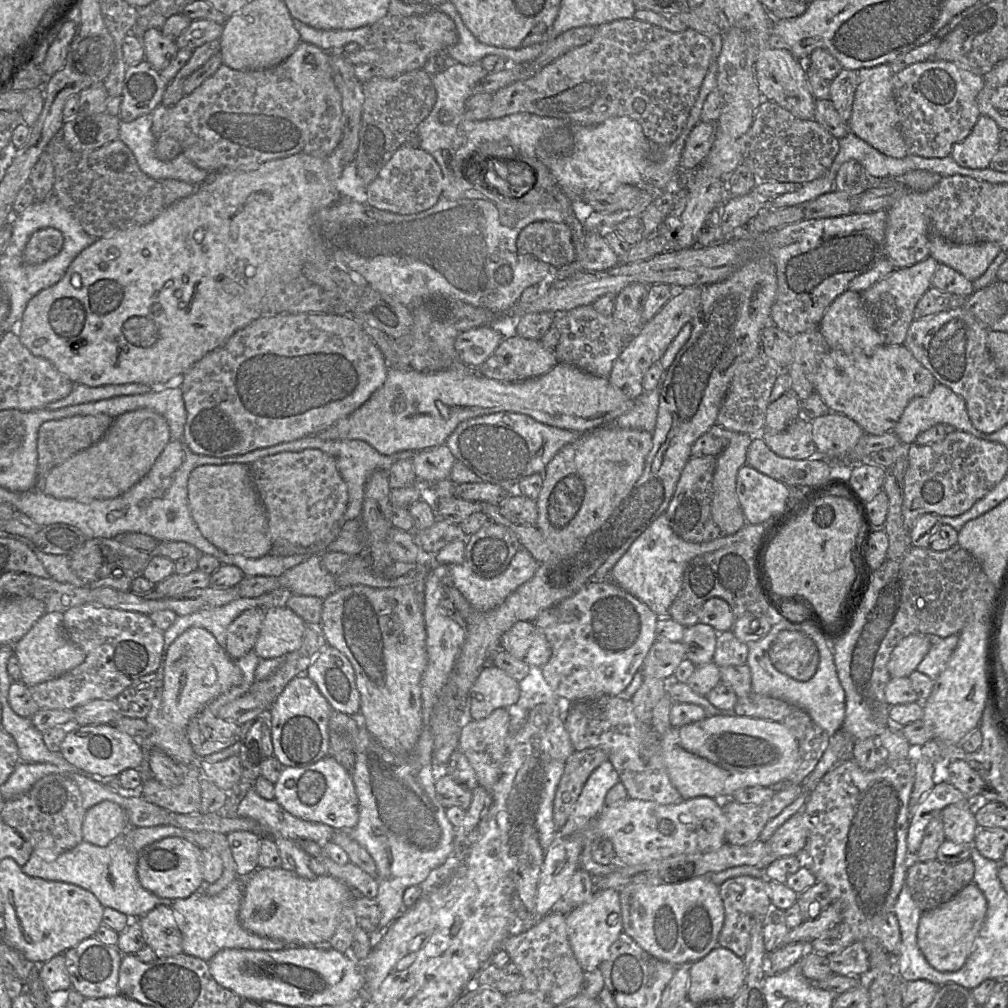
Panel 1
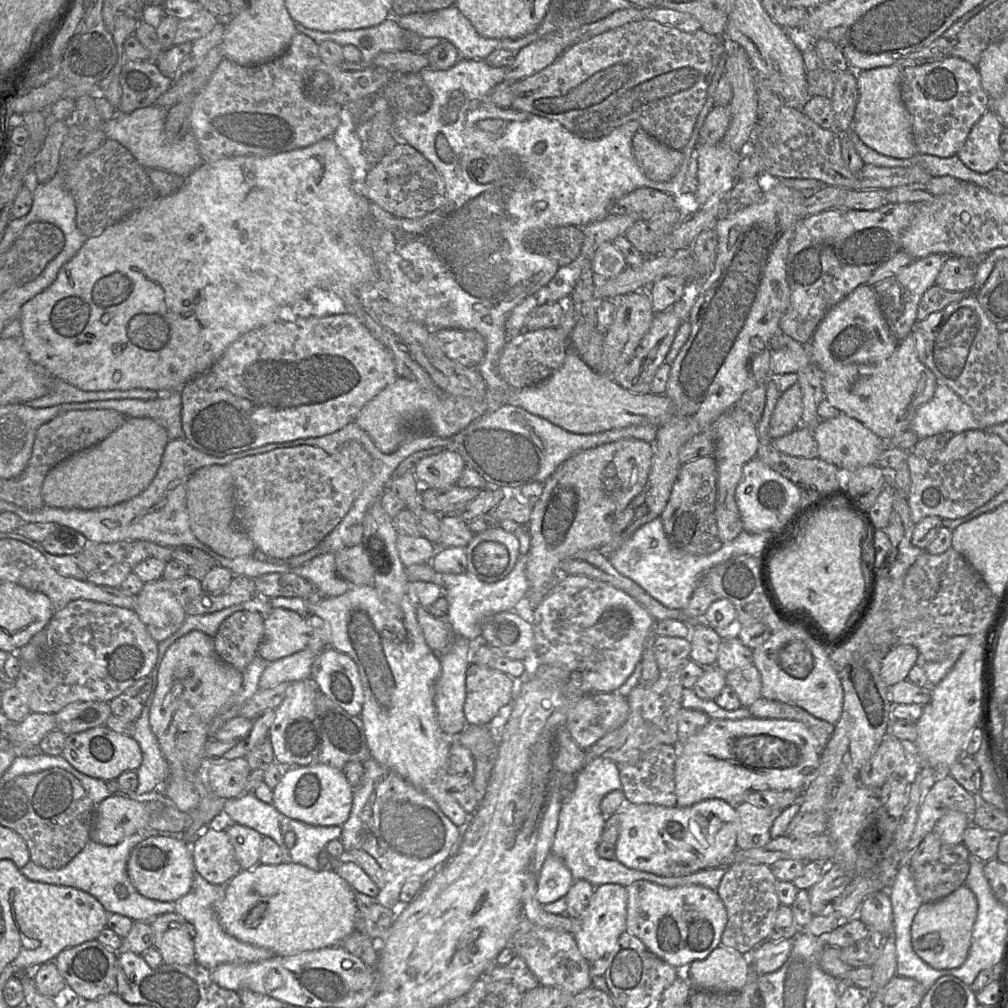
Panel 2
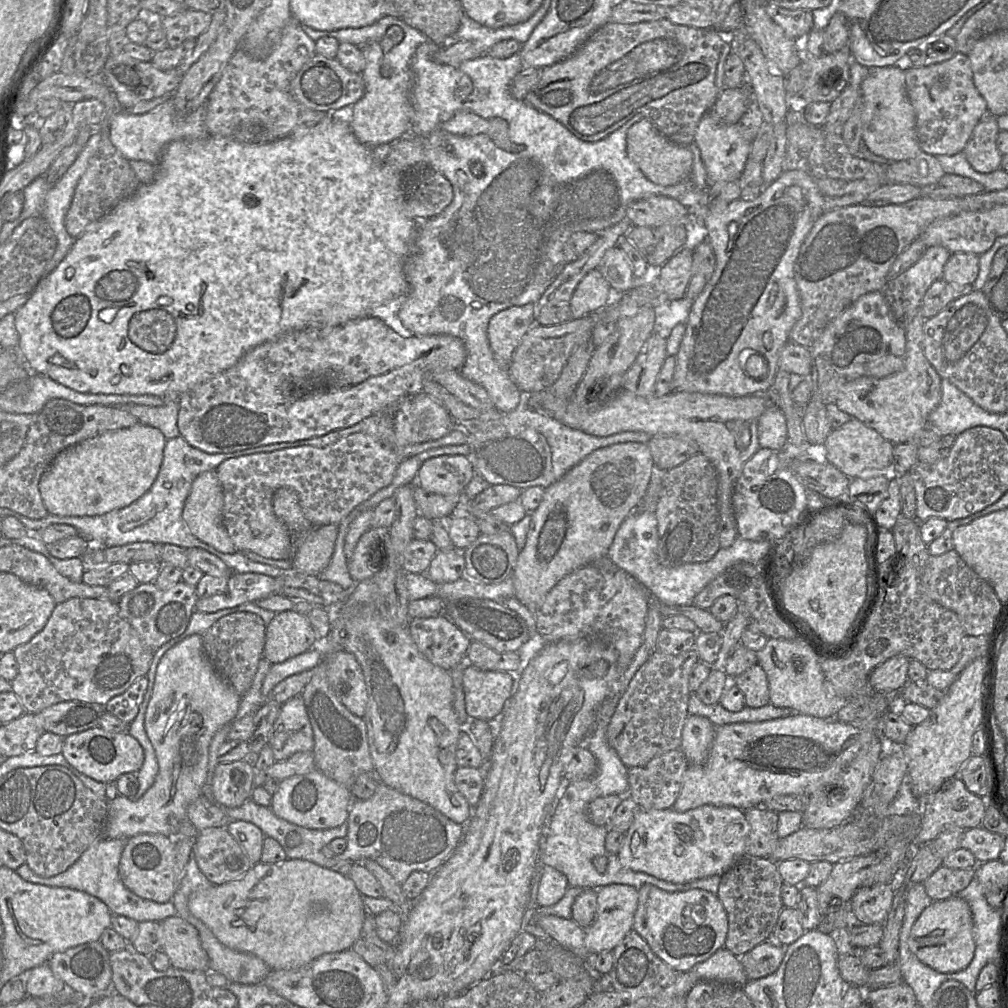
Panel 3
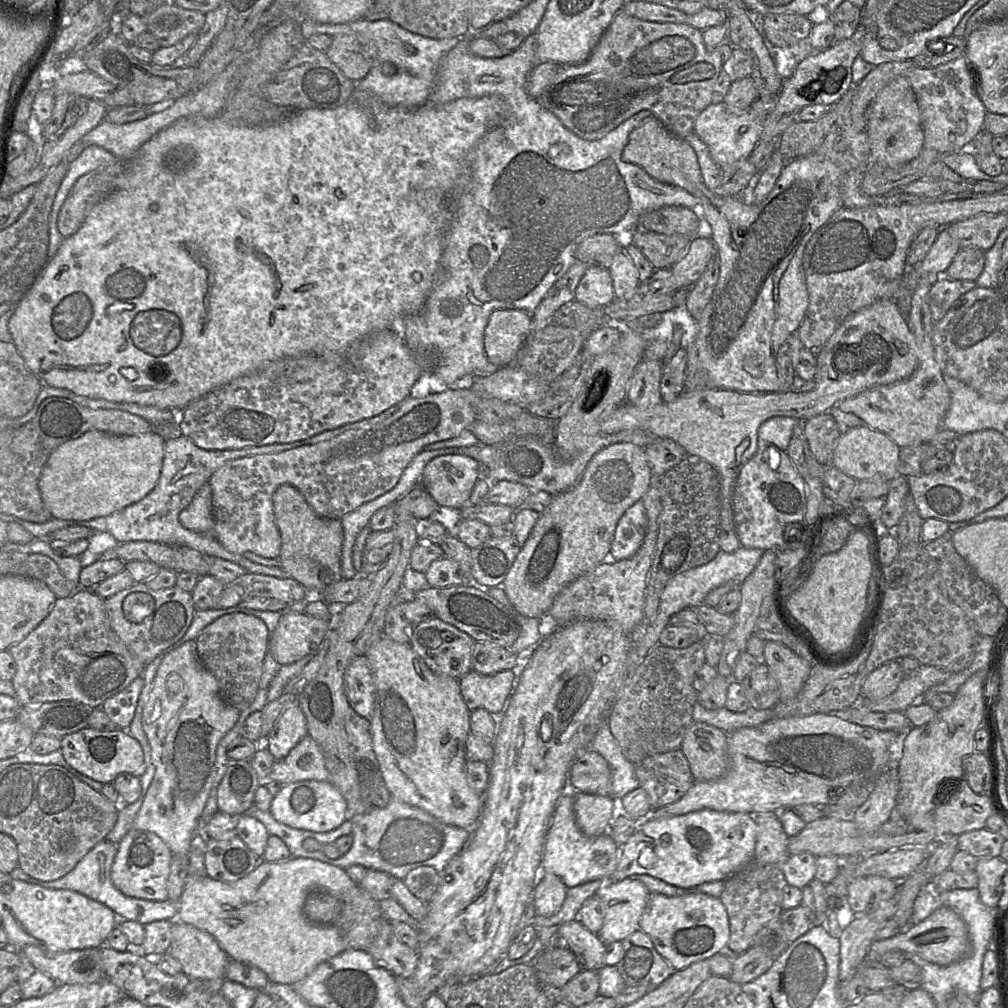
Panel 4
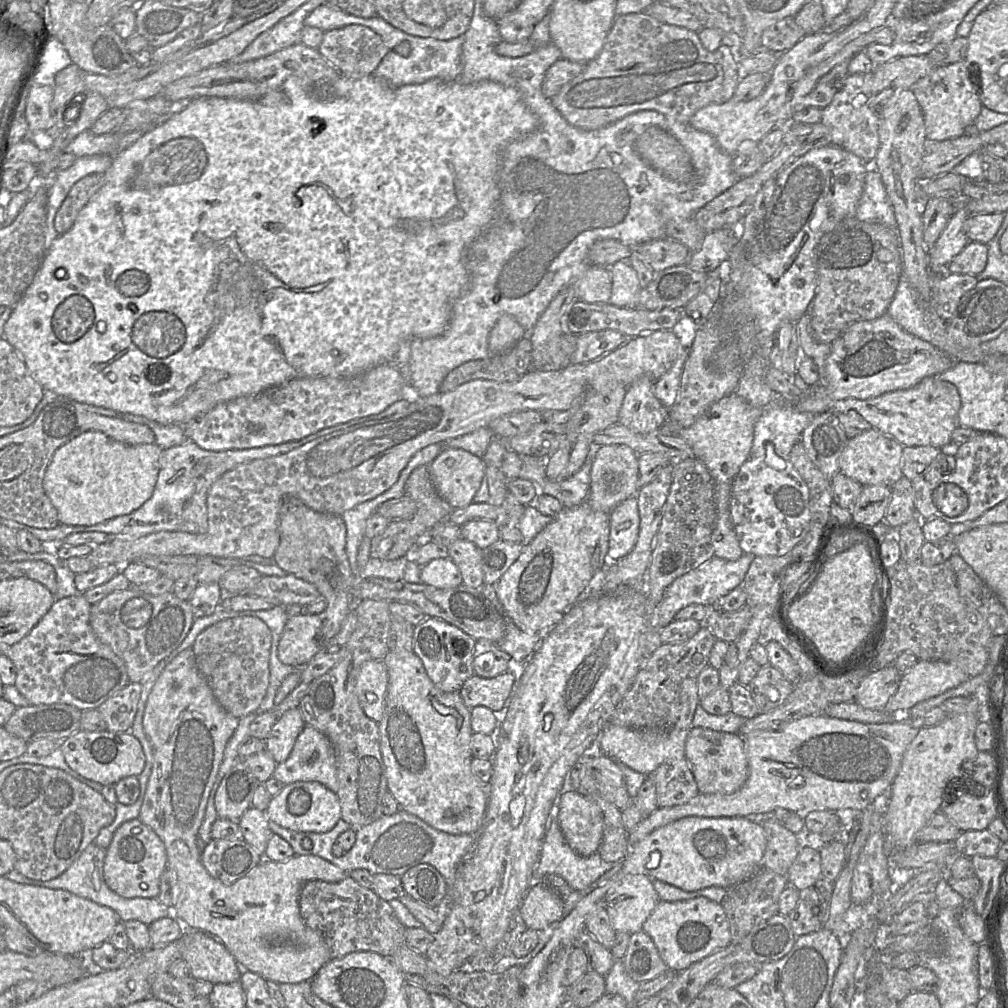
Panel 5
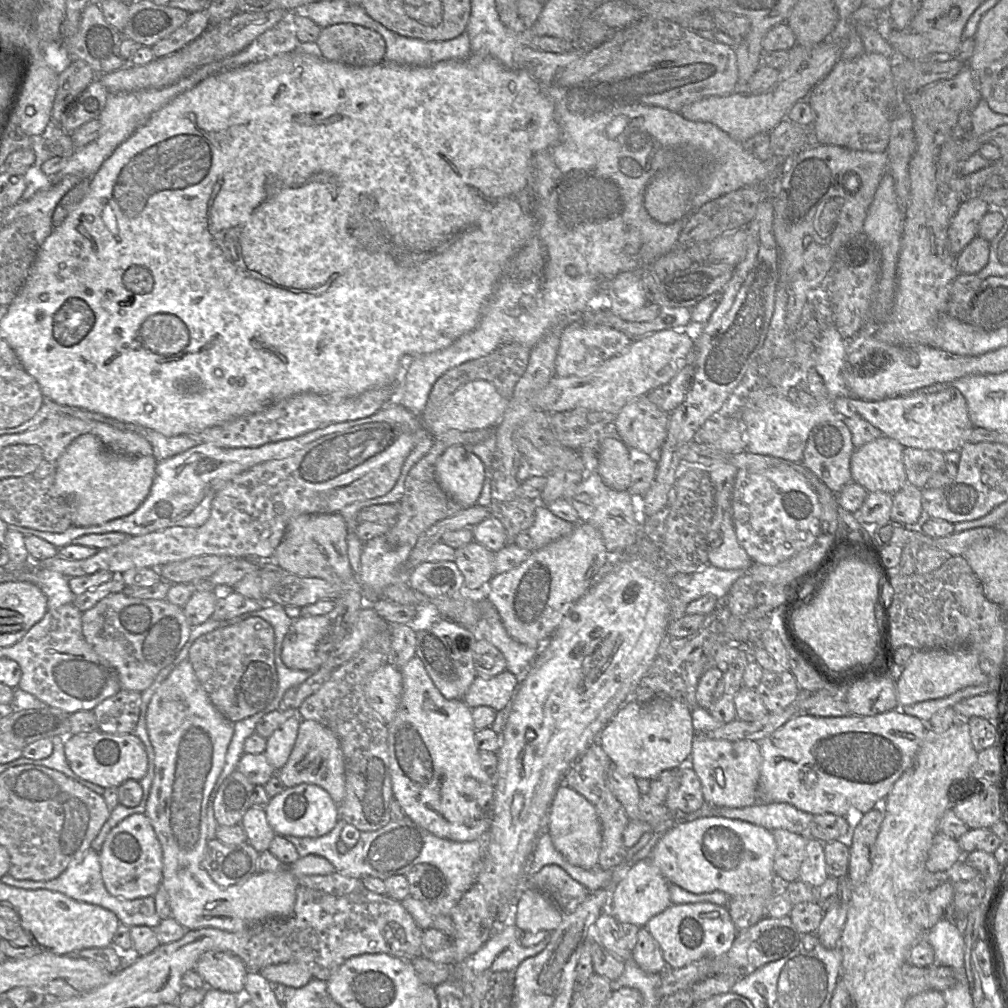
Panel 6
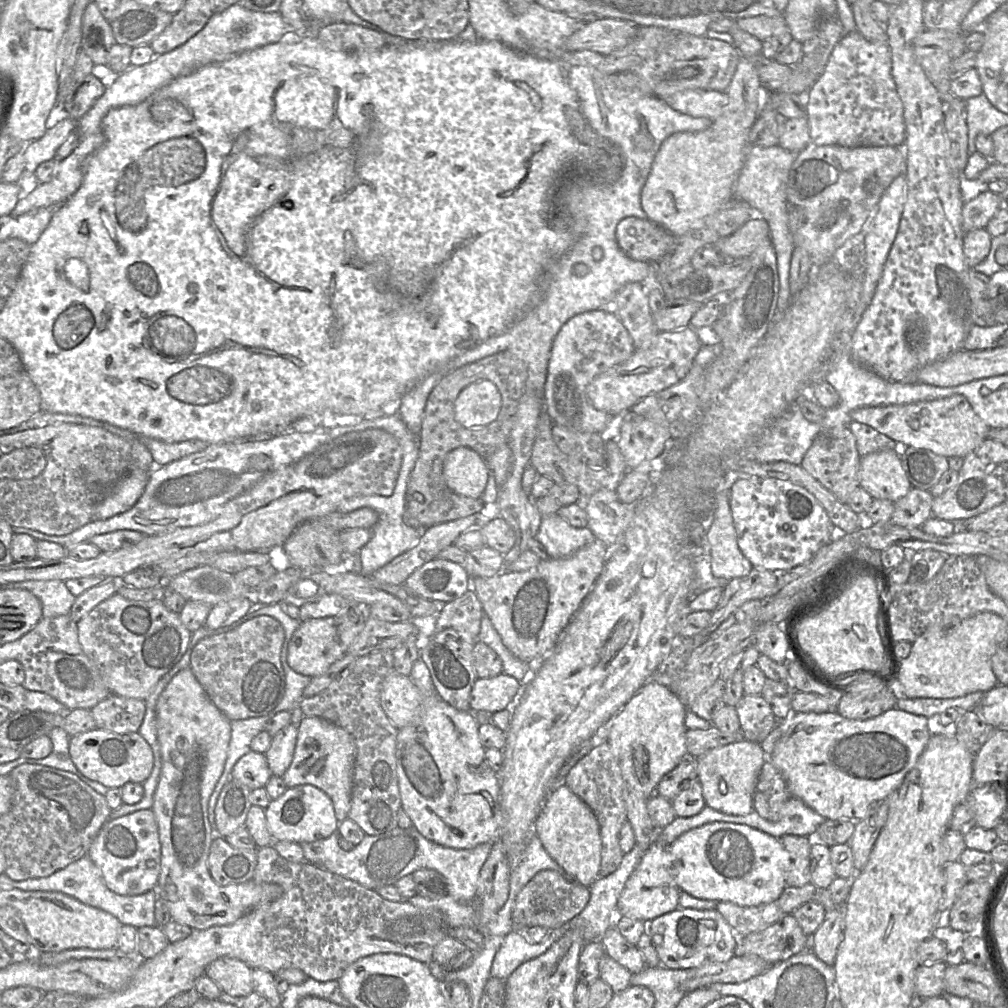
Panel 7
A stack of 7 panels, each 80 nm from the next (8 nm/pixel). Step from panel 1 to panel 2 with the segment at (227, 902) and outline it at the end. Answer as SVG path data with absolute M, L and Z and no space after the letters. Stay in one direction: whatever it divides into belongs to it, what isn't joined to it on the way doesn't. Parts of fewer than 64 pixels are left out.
M196 871L190 892L175 901L175 913L181 915L195 928L196 963L212 971L221 964L254 963L272 958L275 954L271 950L242 942L224 930L218 919L217 909L225 897L225 891L226 885L212 884Z

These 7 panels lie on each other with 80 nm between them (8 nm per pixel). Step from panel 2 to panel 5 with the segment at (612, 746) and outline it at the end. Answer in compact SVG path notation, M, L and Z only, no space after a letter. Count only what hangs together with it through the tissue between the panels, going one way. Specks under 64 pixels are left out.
M702 626L685 642L666 643L656 647L618 704L611 723L659 732L692 728L693 716L700 704L698 676L709 665L710 652L716 640L709 628Z

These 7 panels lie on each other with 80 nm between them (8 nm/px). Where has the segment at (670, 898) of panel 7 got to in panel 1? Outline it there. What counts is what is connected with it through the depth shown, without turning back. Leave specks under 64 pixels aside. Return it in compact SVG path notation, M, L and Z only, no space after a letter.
M611 888L594 890L588 901L574 907L565 916L565 921L570 946L583 971L598 968L623 931L619 891Z

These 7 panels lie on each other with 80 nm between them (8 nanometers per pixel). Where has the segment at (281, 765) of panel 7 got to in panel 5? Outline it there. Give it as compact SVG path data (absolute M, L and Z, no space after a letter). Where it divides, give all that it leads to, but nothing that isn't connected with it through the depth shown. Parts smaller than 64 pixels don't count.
M299 707L290 709L278 717L265 740L266 751L277 764L287 760L305 725Z

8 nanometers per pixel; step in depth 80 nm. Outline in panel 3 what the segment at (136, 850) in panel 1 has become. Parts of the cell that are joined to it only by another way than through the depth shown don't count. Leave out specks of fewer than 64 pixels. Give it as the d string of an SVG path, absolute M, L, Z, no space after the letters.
M106 837L100 838L92 844L71 867L54 877L41 877L34 873L27 864L20 866L16 872L24 880L31 883L65 887L86 892L102 900L113 915L128 917L138 923L145 921L162 922L169 917L177 915L175 905L172 901L158 903L144 899L125 886L120 876L119 865L126 840L127 839L110 839Z

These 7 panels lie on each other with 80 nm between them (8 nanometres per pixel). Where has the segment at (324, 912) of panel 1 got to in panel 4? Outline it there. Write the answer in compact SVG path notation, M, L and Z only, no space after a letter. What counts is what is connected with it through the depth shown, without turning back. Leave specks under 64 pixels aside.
M291 857L290 859L281 862L266 862L264 860L261 860L257 867L250 874L234 883L223 883L214 880L207 875L201 877L190 877L186 882L181 897L178 901L177 918L175 921L192 925L200 930L209 933L215 938L215 940L220 944L222 949L228 954L231 959L259 968L268 976L271 983L294 985L295 983L309 976L319 964L335 957L336 955L348 949L347 943L344 939L344 930L339 929L335 925L313 924L309 922L305 917L303 911L304 904L308 894L312 890L326 890L346 903L352 903L355 897L359 896L360 892L362 892L361 887L354 883L348 877L345 869L341 869L319 860L304 857Z

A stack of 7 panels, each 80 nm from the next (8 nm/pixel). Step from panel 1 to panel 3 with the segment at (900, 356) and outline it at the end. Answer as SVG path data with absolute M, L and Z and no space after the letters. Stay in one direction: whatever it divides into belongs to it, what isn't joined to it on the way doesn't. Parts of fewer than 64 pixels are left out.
M918 312L905 328L905 364L902 370L883 378L861 376L853 379L841 387L834 401L841 411L876 430L894 445L907 442L917 431L926 427L929 415L941 400L942 378L923 351L925 320Z

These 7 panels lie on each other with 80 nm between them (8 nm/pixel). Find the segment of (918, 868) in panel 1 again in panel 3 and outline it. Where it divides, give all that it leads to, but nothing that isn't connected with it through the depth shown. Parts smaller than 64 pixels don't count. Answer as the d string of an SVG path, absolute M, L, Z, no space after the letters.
M941 865L923 883L932 901L943 901L964 890L975 876L975 868L952 869Z

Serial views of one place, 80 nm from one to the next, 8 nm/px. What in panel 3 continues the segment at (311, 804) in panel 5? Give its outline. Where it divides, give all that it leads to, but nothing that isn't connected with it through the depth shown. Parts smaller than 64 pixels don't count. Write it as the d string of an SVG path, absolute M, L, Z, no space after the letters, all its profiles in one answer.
M316 769L282 780L270 808L279 818L292 824L310 829L330 829L347 822L353 799L350 789Z

